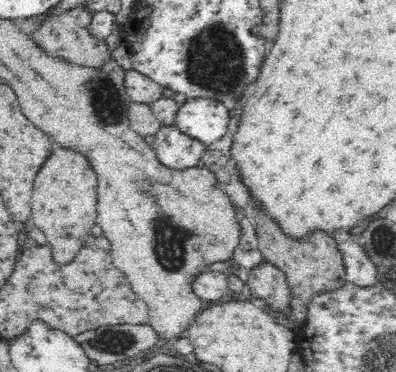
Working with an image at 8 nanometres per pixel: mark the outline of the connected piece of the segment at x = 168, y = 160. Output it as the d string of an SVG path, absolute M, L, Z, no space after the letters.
M176 123L162 125L153 138L151 145L160 161L173 168L197 165L206 148L200 140L183 133Z

